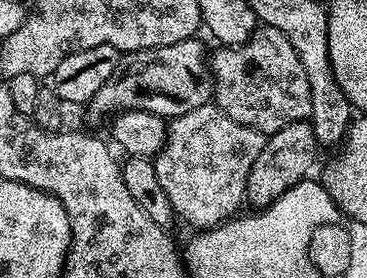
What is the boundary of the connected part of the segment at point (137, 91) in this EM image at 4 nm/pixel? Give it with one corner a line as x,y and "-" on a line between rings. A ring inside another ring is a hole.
193,37
174,45
131,52
110,81
94,93
86,105
87,114
100,119
122,111
149,111
171,121
182,113
190,113
190,109
209,106
214,99
214,76
209,56
206,51
204,55
204,47
198,40

